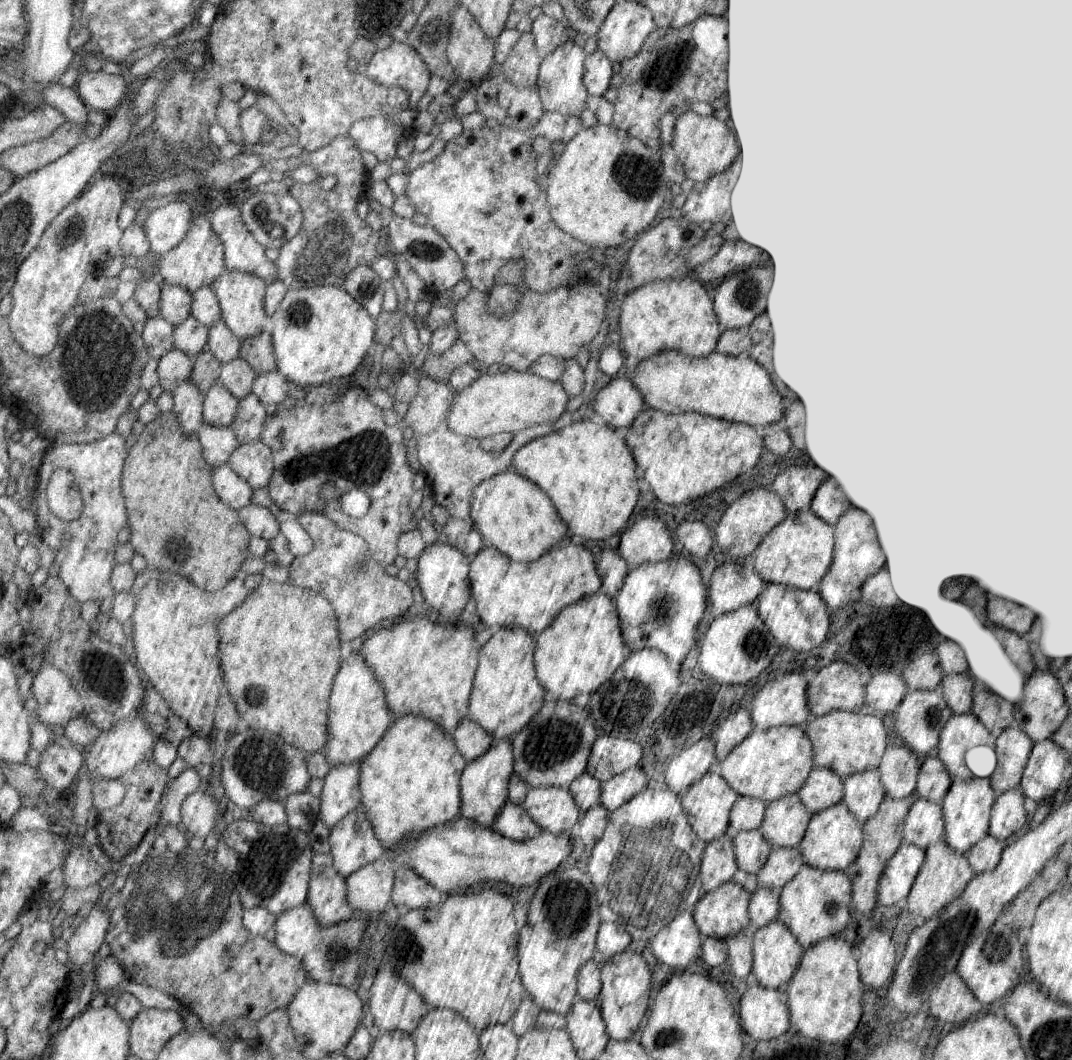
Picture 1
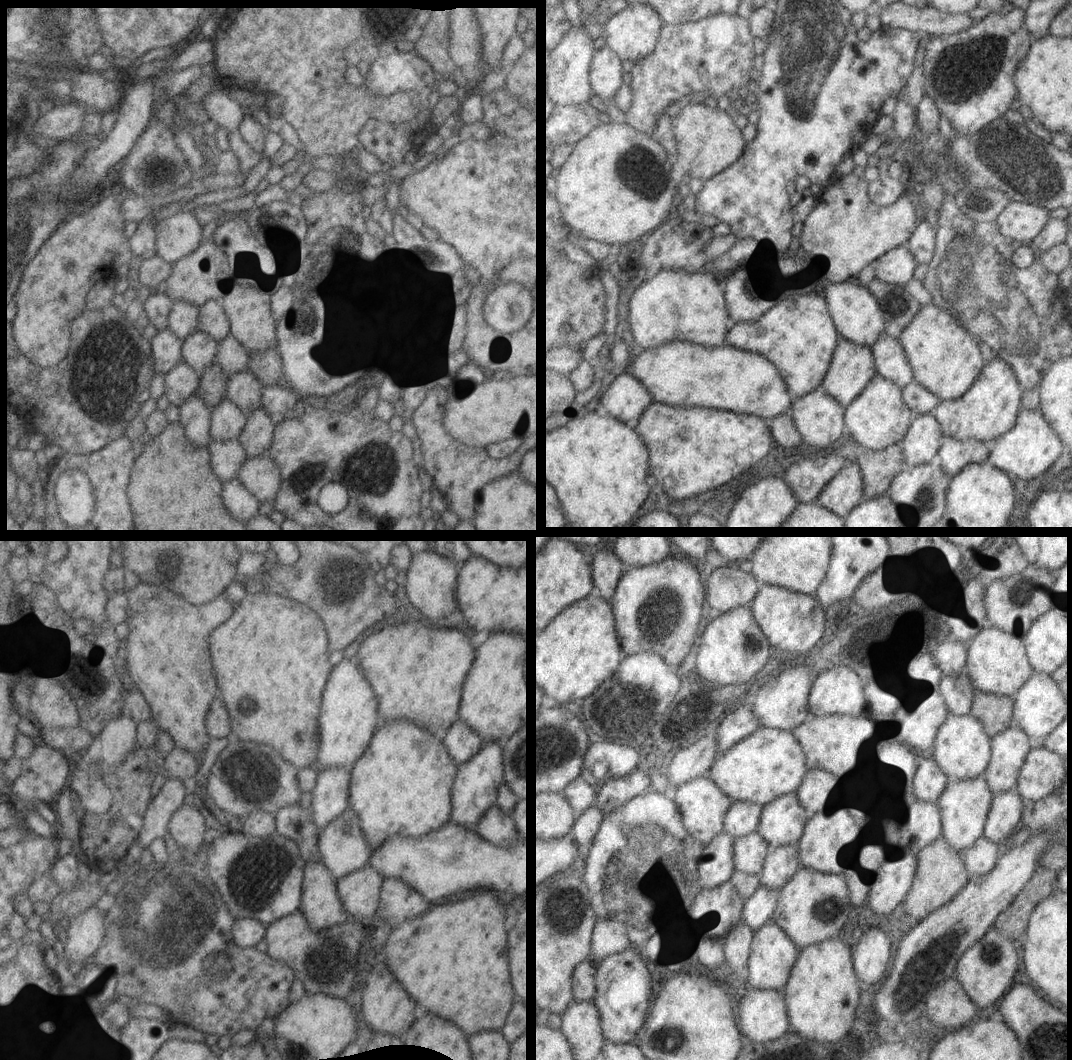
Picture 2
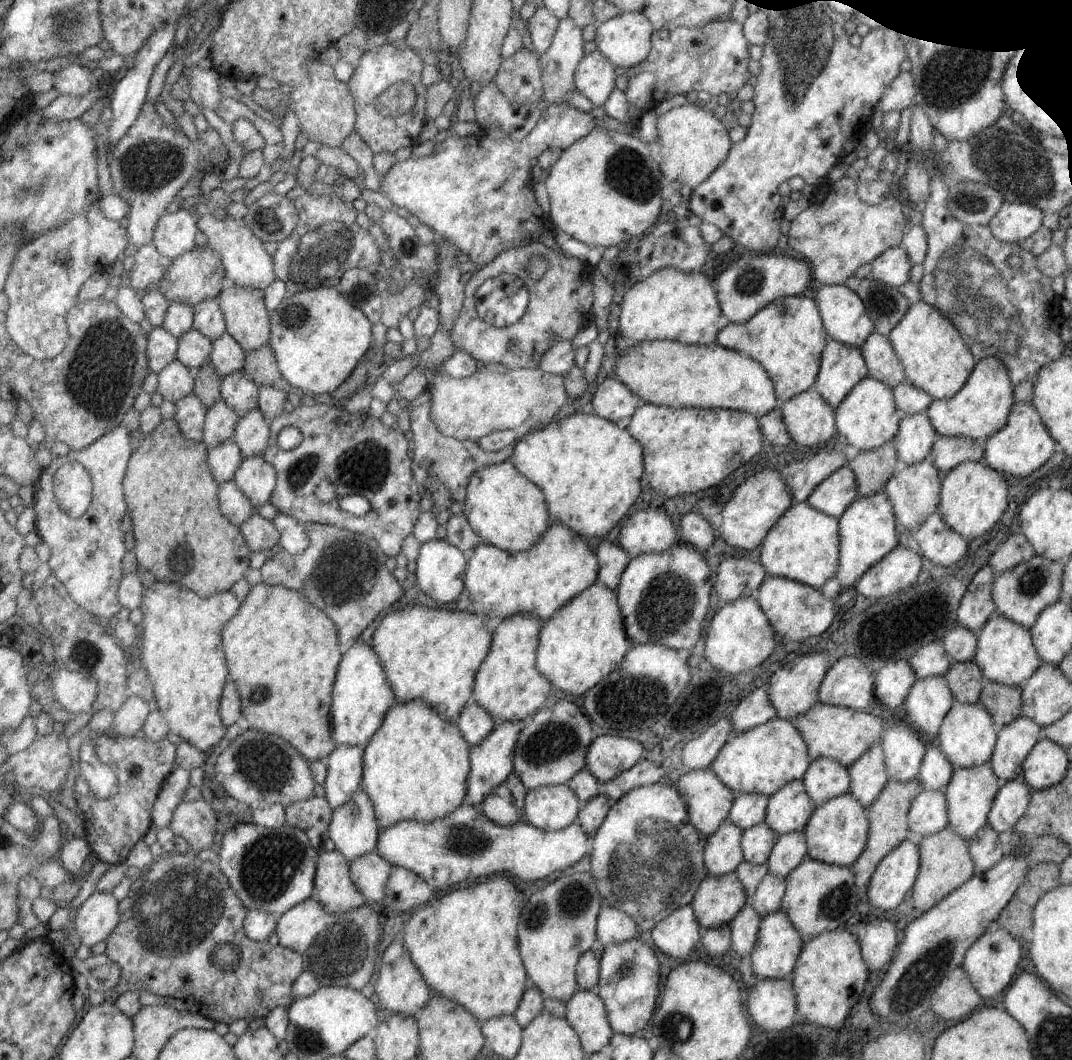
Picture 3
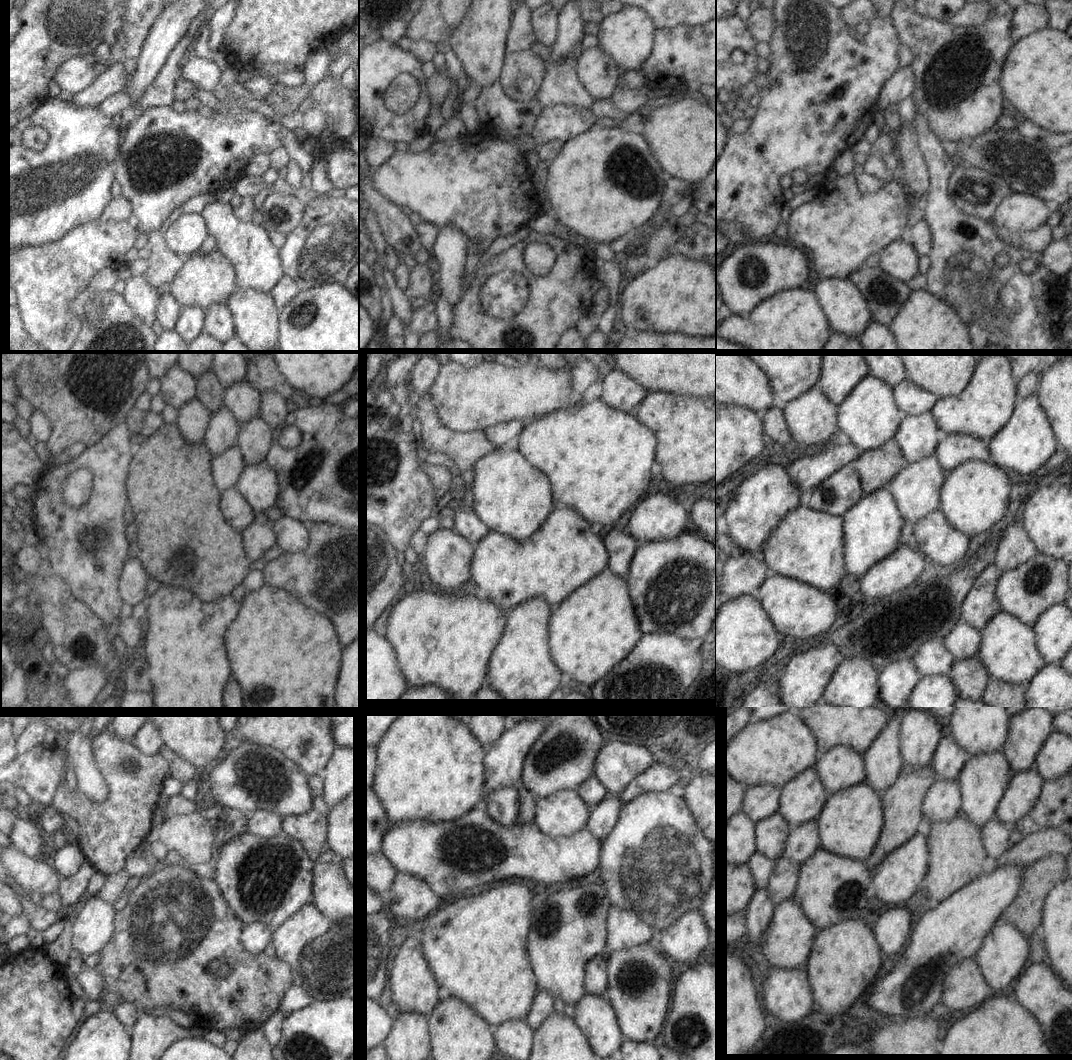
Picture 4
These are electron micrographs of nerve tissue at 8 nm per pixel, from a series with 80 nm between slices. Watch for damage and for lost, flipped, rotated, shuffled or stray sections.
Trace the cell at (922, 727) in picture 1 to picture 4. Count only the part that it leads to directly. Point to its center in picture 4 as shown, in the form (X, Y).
(933, 695)

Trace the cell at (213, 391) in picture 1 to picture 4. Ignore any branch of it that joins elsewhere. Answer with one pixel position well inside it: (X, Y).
(221, 434)

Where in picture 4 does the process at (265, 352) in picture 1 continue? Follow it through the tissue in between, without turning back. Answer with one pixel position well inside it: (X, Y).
(262, 372)

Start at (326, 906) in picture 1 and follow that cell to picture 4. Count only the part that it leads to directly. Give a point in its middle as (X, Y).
(332, 893)

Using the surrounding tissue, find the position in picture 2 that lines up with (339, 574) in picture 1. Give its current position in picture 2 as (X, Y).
(328, 584)

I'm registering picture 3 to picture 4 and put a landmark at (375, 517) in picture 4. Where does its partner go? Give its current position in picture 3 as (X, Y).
(366, 525)

